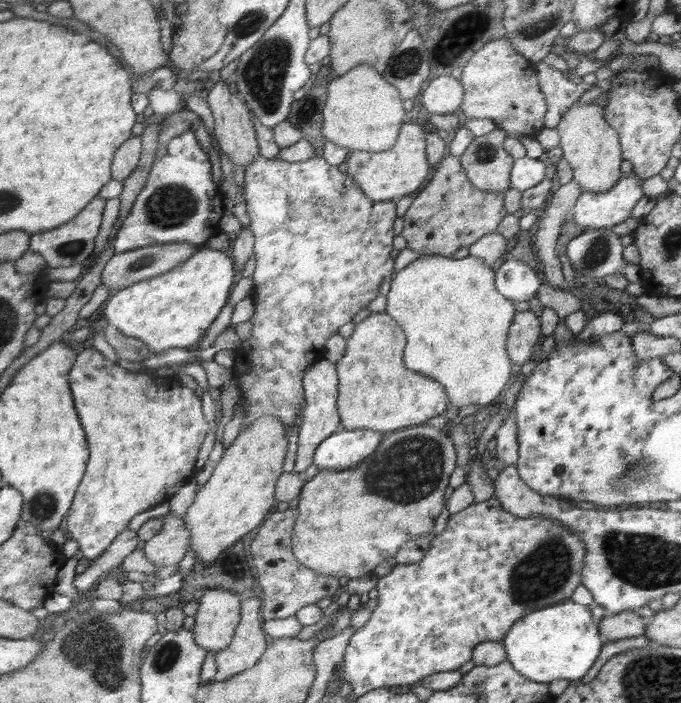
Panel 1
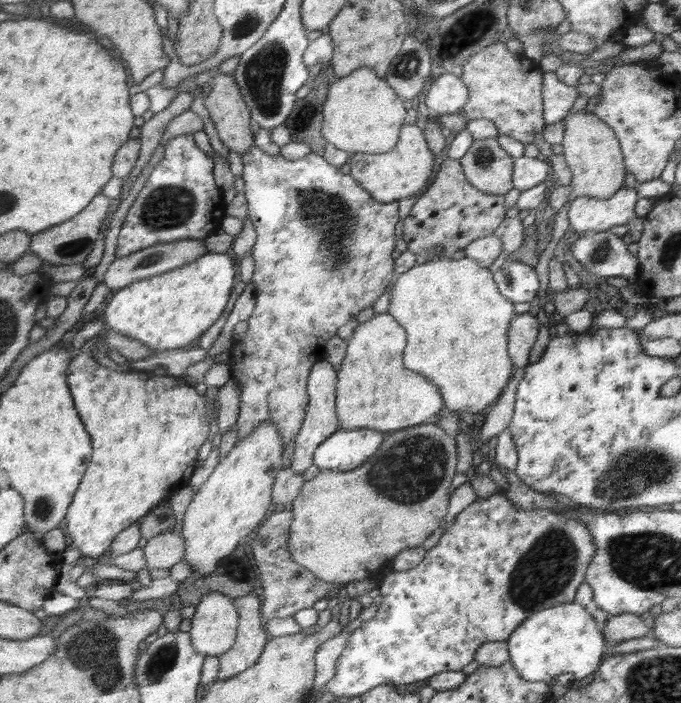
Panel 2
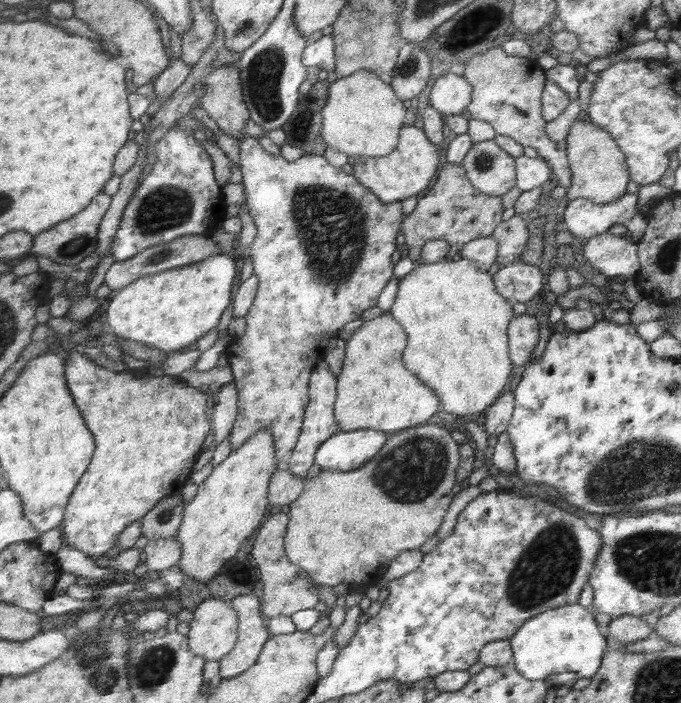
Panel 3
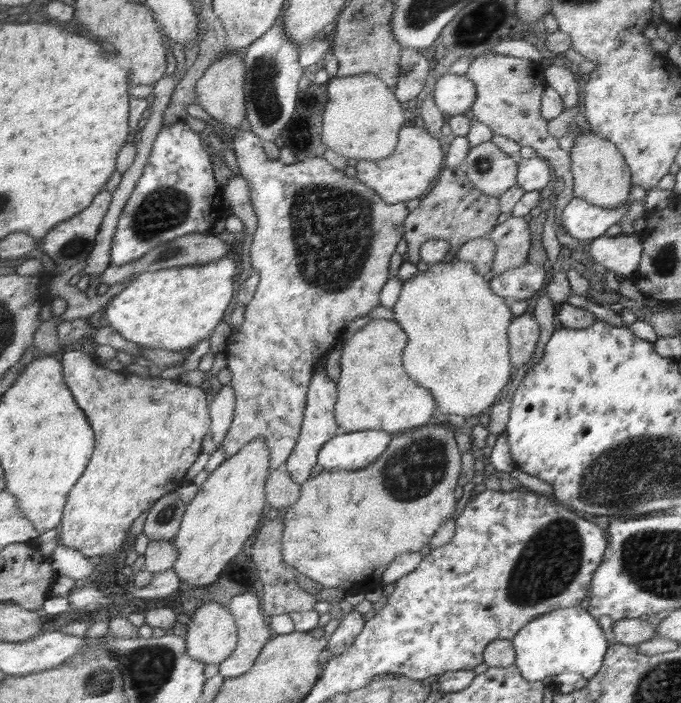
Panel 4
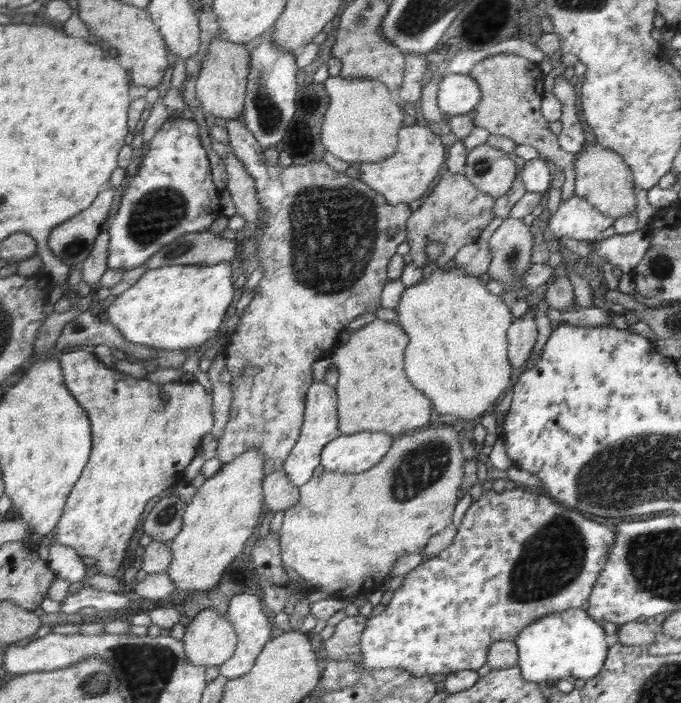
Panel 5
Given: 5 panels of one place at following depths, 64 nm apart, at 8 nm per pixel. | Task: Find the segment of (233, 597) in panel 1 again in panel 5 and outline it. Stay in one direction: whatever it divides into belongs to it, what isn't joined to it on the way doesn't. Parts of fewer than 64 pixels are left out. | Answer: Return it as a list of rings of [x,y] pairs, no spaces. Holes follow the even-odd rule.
[[[217,608],[204,609],[186,628],[184,639],[190,660],[208,669],[227,663],[237,642],[232,621]]]

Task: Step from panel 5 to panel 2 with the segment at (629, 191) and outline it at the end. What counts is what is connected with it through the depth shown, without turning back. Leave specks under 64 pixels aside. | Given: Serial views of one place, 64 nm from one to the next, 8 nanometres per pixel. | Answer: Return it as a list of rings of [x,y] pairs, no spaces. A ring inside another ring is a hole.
[[[585,109],[570,113],[565,118],[564,136],[562,139],[562,146],[564,148],[563,155],[565,156],[569,167],[573,171],[573,179],[571,182],[572,192],[568,202],[564,204],[564,208],[560,208],[560,212],[556,213],[554,225],[552,229],[552,239],[538,258],[538,264],[535,266],[536,275],[538,275],[538,282],[540,288],[536,293],[540,300],[538,310],[538,320],[542,320],[542,336],[538,336],[538,348],[534,348],[534,356],[530,356],[530,360],[534,363],[538,362],[550,341],[548,316],[545,312],[544,305],[547,302],[547,290],[551,288],[549,285],[549,262],[554,257],[554,252],[558,241],[564,236],[569,229],[570,220],[568,220],[568,211],[575,198],[589,196],[599,199],[605,199],[612,196],[621,190],[624,184],[624,160],[622,160],[622,152],[618,146],[617,135],[609,124],[600,120],[596,113],[586,111]]]

